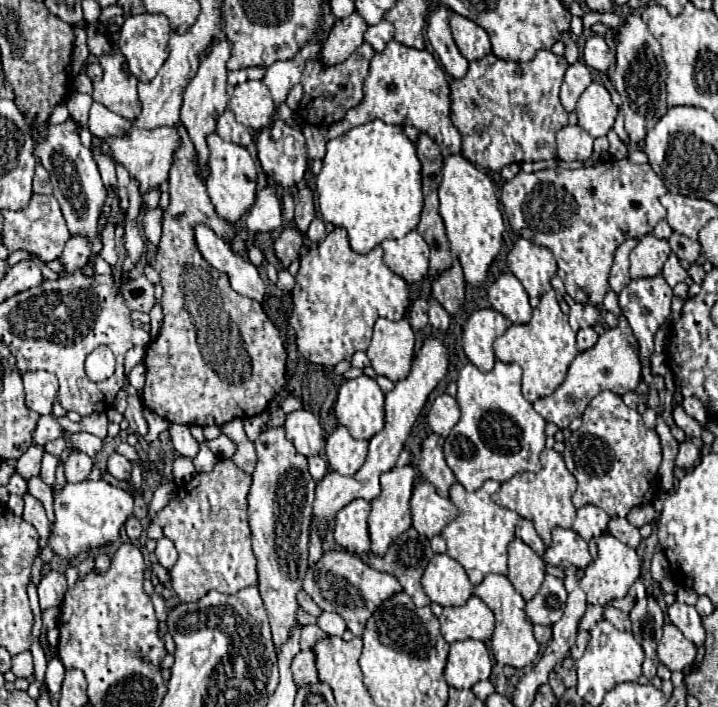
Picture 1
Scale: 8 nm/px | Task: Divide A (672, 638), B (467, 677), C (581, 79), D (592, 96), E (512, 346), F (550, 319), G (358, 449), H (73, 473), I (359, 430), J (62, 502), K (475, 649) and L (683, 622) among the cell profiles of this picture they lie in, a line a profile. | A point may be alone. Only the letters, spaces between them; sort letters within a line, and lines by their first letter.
A
B K
C
D
E F
G
H
I
J
L

